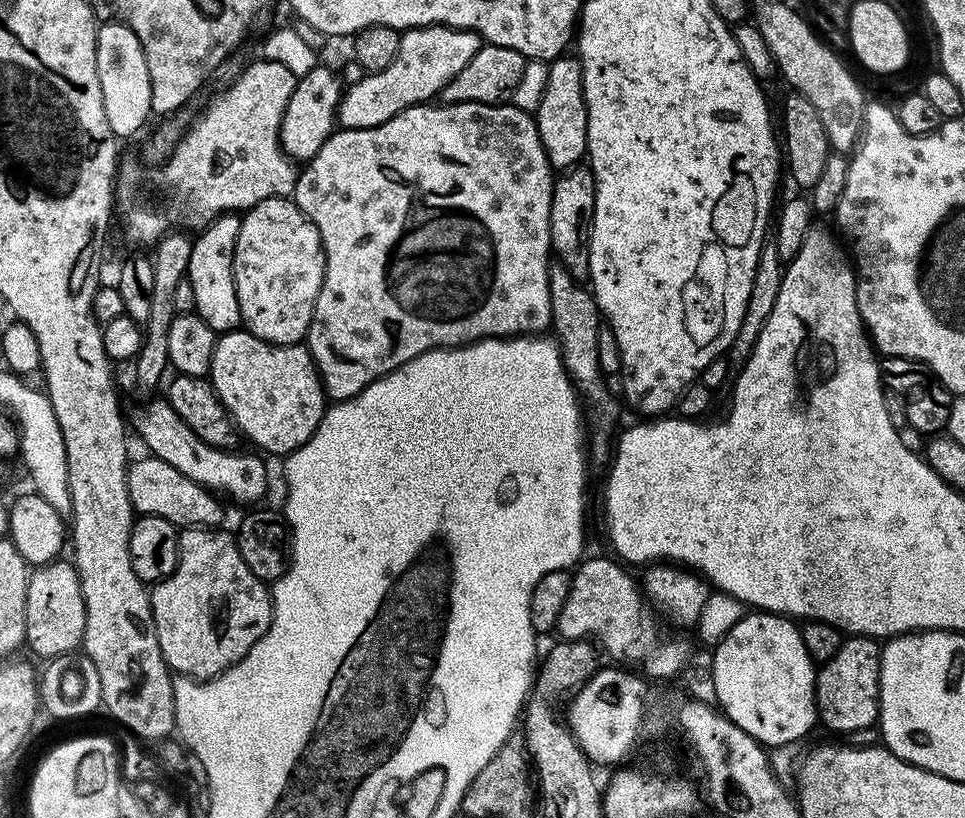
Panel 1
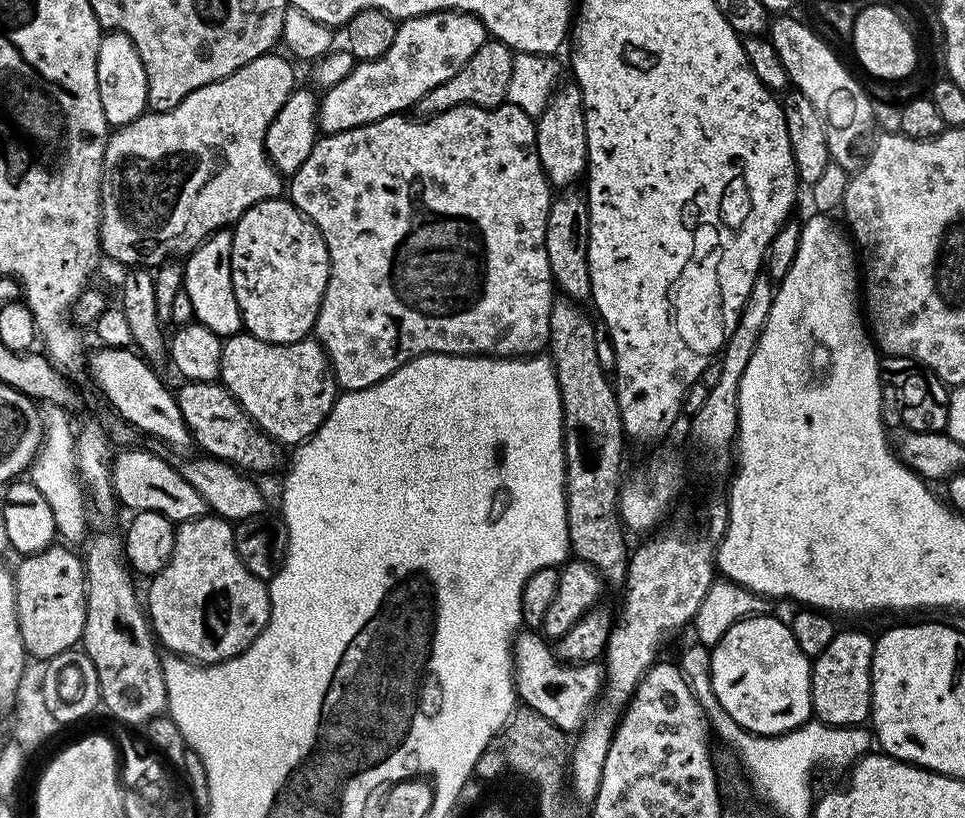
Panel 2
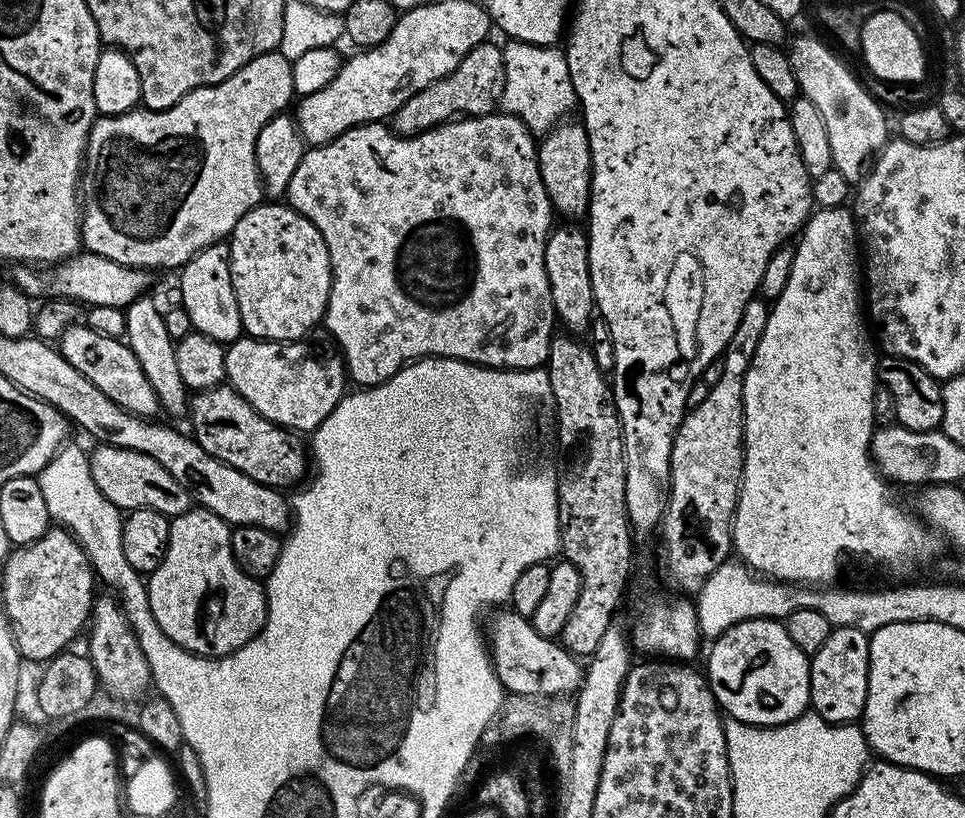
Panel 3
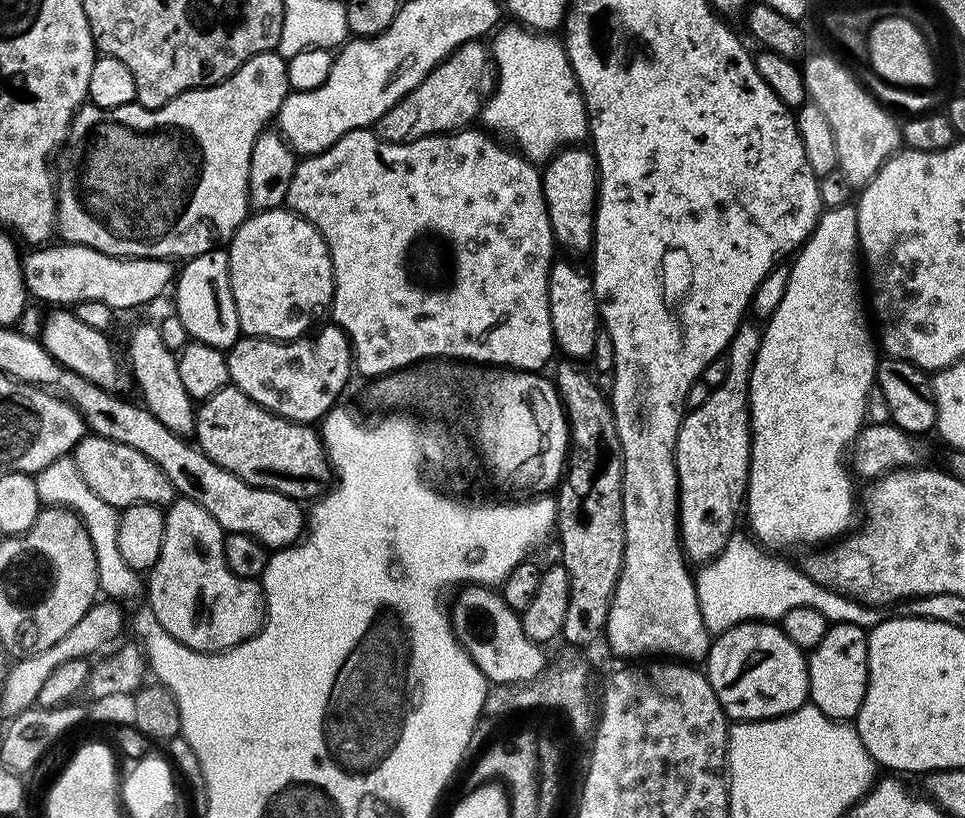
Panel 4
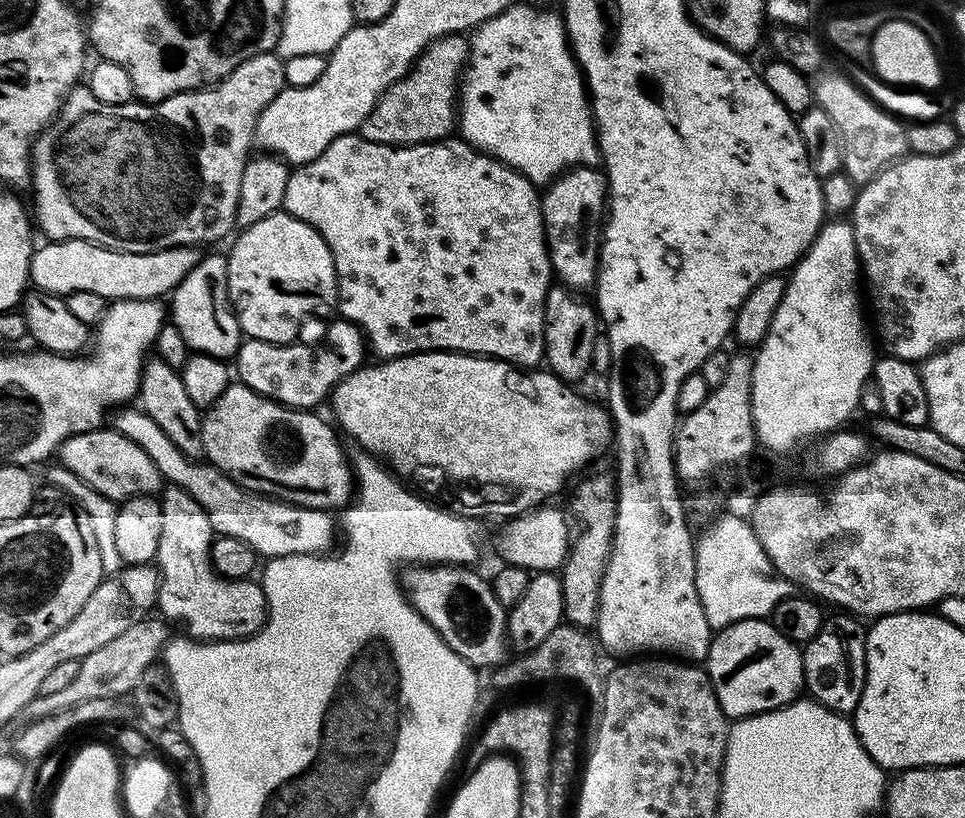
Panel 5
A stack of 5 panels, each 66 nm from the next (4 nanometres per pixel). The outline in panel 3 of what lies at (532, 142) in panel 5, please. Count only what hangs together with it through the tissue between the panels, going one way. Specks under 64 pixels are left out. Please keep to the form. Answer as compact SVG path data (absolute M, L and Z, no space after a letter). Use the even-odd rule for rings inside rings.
M514 40L503 45L504 93L499 107L509 116L517 116L528 131L543 134L561 123L571 108L577 107L576 91L570 78L568 58L559 47L527 44Z

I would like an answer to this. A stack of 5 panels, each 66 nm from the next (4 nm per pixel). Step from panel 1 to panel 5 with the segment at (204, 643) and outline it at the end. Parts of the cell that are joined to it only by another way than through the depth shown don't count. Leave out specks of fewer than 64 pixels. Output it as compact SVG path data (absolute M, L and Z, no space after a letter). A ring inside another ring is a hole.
M168 486L159 493L158 499L162 510L162 535L158 538L154 564L160 573L160 589L156 599L159 615L173 625L181 624L193 640L215 642L246 640L249 636L255 636L268 623L268 599L264 597L263 587L257 581L255 584L255 579L252 578L227 580L212 568L212 557L206 551L212 547L214 535L210 518L202 510L202 506L198 506L198 502L194 502L194 498L186 494L186 490Z

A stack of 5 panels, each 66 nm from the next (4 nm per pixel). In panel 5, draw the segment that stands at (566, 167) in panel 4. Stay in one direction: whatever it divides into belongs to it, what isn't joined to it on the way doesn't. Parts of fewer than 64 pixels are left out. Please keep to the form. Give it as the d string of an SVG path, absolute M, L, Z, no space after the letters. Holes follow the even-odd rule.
M596 166L570 168L543 189L540 197L540 209L544 219L544 237L548 243L548 257L552 263L555 279L566 288L573 290L591 289L596 283L596 274L600 271L600 241L606 219L607 198L608 178Z

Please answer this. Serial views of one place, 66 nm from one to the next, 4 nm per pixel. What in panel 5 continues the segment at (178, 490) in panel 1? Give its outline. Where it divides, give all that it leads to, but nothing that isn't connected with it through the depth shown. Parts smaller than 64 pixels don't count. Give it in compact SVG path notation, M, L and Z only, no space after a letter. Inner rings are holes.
M108 426L95 428L92 432L83 432L67 436L58 449L59 463L73 472L86 486L113 502L129 500L131 496L147 496L161 491L162 477L158 466L150 462L146 450L122 433Z

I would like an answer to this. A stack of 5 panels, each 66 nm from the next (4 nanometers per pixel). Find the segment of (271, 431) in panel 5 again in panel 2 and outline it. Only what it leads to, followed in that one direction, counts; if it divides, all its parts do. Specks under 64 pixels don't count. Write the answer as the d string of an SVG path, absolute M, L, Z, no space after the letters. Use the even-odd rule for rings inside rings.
M184 382L181 383L181 388L177 387L175 389L176 394L176 401L178 402L178 410L182 410L182 418L186 422L186 426L189 428L189 430L192 431L192 439L195 441L197 445L201 444L203 451L207 453L207 455L218 459L223 460L226 464L231 464L234 468L239 468L243 470L245 473L248 474L256 474L252 472L272 472L275 470L276 467L280 464L280 452L282 452L281 445L277 444L275 440L272 439L271 436L267 436L265 432L261 428L255 424L254 421L247 416L244 411L242 410L242 406L237 402L237 400L232 397L231 394L229 394L227 388L224 387L223 384L219 382Z

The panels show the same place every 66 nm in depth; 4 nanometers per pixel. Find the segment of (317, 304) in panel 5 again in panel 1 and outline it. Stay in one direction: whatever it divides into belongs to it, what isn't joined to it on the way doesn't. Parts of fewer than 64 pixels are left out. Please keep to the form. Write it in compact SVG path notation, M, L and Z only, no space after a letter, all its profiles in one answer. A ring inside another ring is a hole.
M275 196L258 202L243 213L232 265L243 327L267 344L301 343L308 335L314 302L324 281L324 247L314 222L291 199Z

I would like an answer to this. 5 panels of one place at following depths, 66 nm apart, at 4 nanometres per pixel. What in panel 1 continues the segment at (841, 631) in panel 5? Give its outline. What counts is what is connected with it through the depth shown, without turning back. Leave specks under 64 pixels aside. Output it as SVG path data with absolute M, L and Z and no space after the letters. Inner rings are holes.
M849 635L838 654L816 673L816 715L832 732L851 734L872 728L880 719L880 649L871 636Z

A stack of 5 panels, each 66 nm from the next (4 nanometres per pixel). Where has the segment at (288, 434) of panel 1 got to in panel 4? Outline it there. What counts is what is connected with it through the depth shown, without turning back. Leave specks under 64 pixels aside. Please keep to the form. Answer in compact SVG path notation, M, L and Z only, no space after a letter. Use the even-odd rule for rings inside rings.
M325 324L325 328L317 327L311 334L305 334L299 340L261 340L259 336L244 336L237 340L226 352L229 381L256 404L269 408L271 412L276 412L287 420L311 425L323 421L337 407L339 400L336 399L339 398L340 391L347 386L348 379L354 376L352 343L347 334L337 324Z

